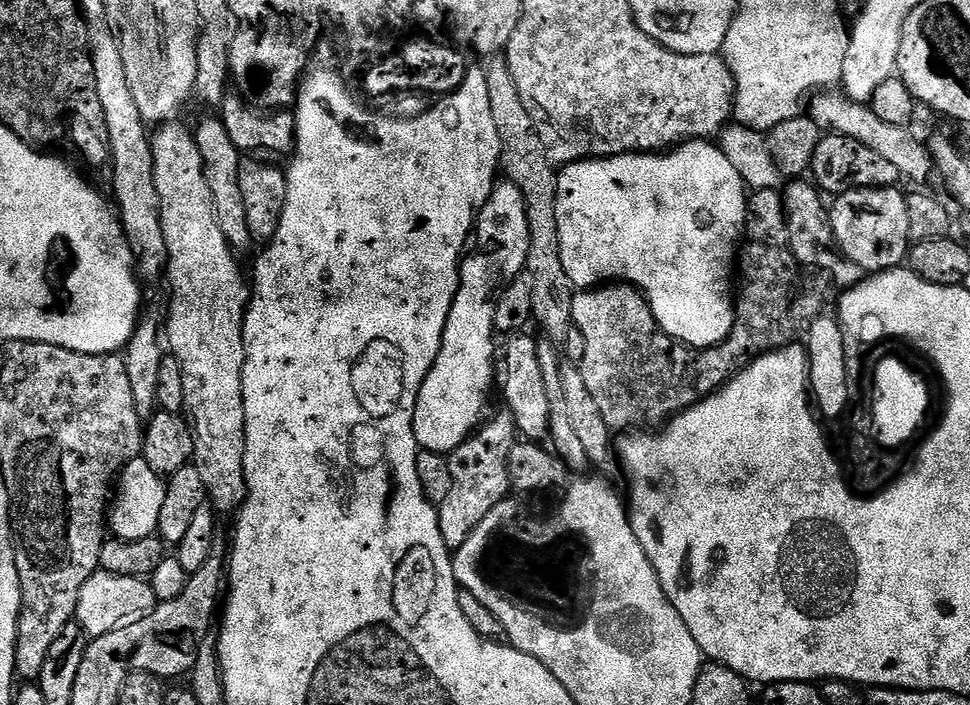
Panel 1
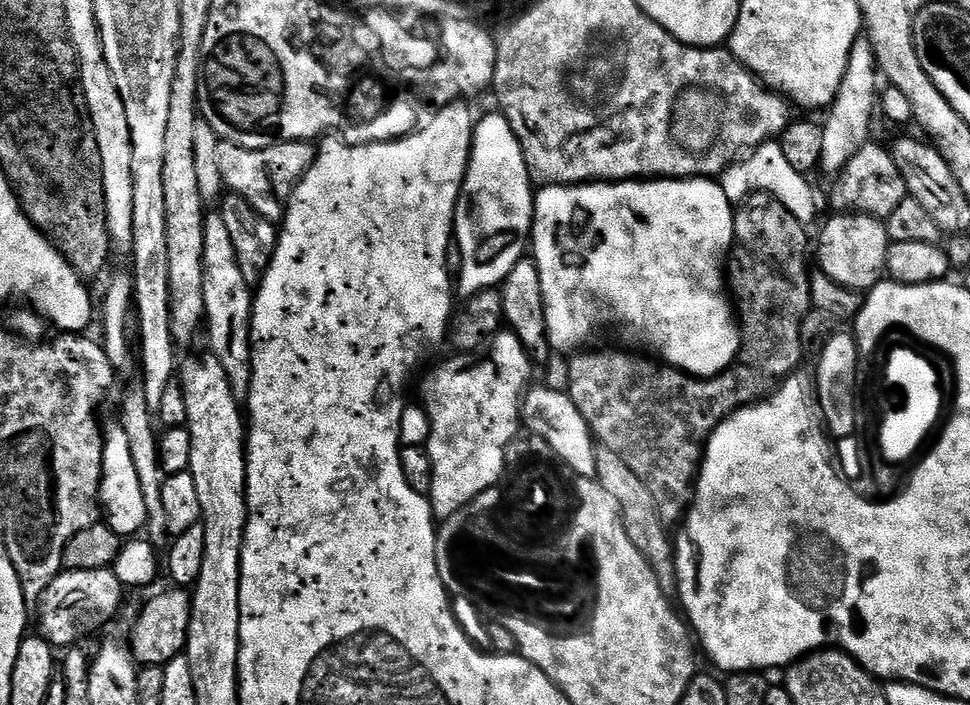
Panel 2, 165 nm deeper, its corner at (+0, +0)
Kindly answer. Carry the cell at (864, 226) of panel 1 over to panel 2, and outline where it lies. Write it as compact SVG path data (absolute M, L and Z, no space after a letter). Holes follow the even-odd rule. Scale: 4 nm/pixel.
M832 214L820 232L820 245L815 245L814 256L820 259L819 271L842 287L867 293L881 283L886 276L888 253L888 226L873 216Z

